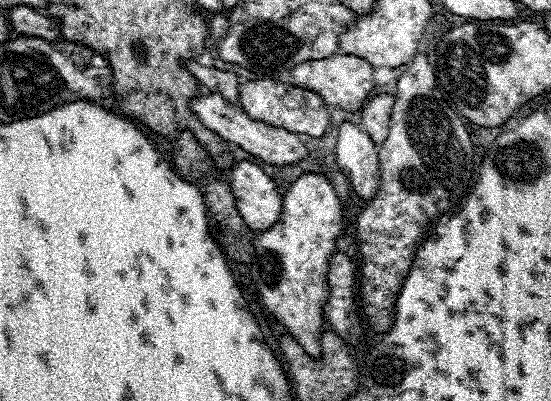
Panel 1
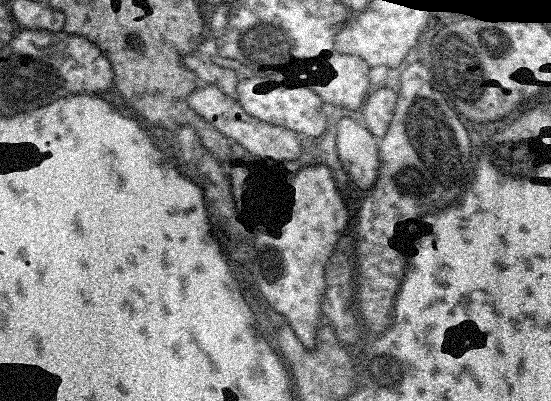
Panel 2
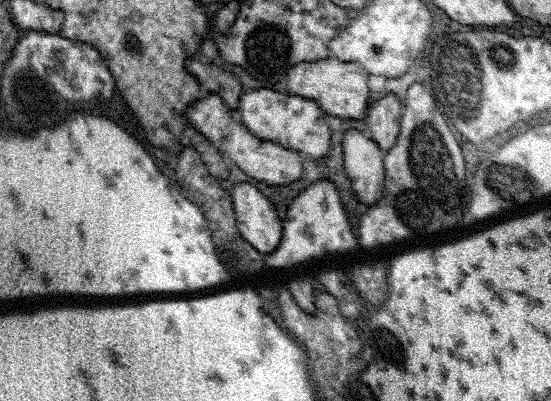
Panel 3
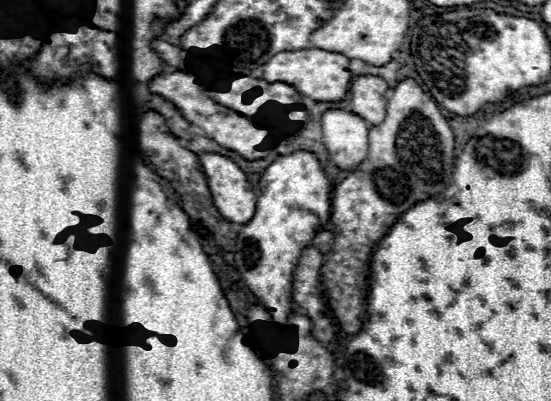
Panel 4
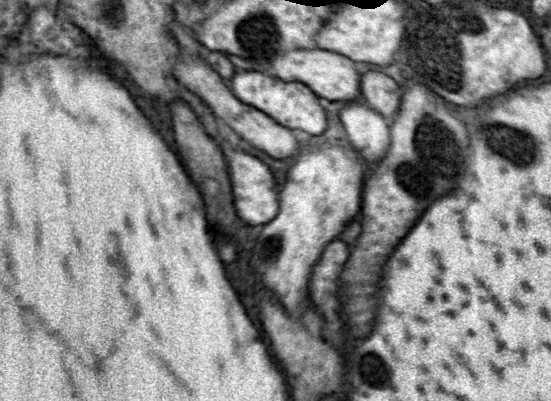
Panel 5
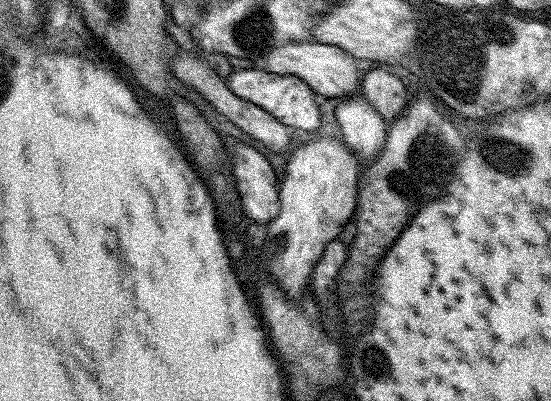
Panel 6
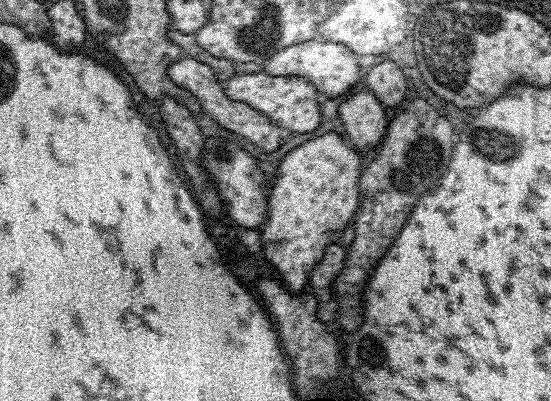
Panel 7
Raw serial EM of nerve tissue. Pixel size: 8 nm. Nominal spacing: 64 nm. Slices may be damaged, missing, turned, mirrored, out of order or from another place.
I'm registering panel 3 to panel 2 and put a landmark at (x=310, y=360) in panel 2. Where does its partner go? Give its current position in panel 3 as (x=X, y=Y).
(x=321, y=337)

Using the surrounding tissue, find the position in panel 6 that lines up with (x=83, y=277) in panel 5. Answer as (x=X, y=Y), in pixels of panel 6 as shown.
(x=80, y=272)

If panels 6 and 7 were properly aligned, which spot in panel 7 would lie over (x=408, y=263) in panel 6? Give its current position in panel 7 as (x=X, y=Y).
(x=409, y=262)

